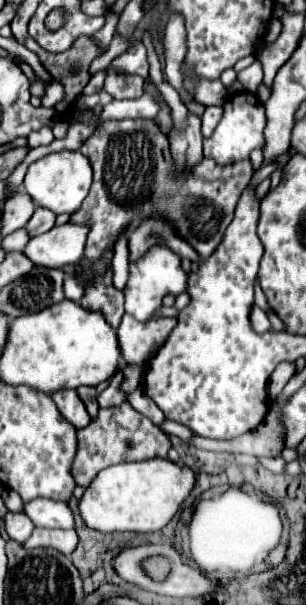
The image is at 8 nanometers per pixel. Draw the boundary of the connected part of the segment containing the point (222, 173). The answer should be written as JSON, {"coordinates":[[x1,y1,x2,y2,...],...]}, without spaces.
{"coordinates":[[124,119,124,121,106,121,100,125,82,145,82,155,86,155,94,169,94,183,90,187,88,197,84,199,82,207,70,217,72,223,88,223,92,229,88,233,86,251,84,257,90,261,96,261,106,245,110,245,122,227,132,225,136,227,144,217,158,215,166,217,174,223,174,227,180,231,180,237,186,239,202,259,210,257,214,249,220,245,226,227,234,219,234,209,242,197,242,191,246,189,248,181,252,179,252,165,250,161,238,161,234,165,216,165,214,161,204,159,200,165,196,165,186,177,174,179,172,173,172,157,170,157,170,145,168,137,158,129,158,125,150,119]]}

